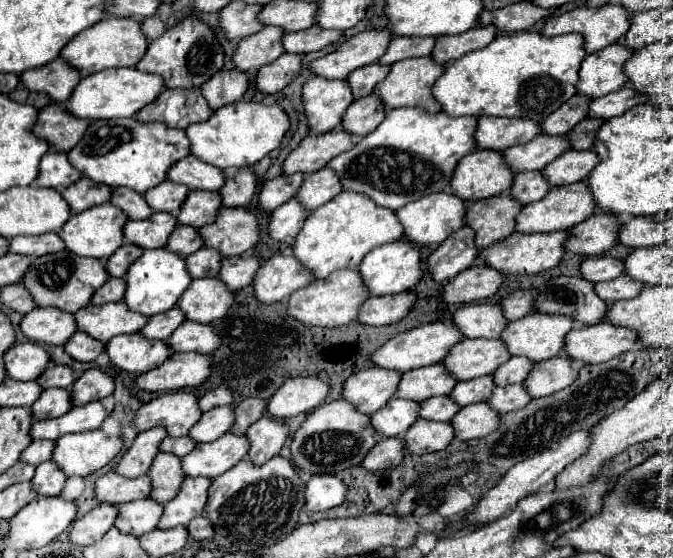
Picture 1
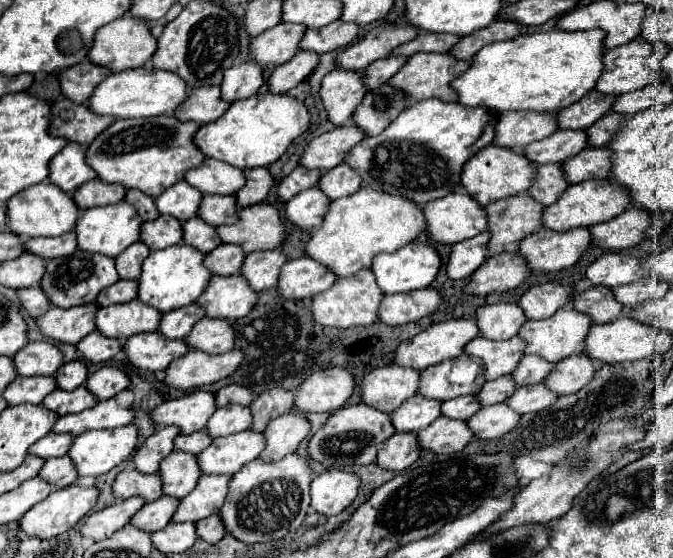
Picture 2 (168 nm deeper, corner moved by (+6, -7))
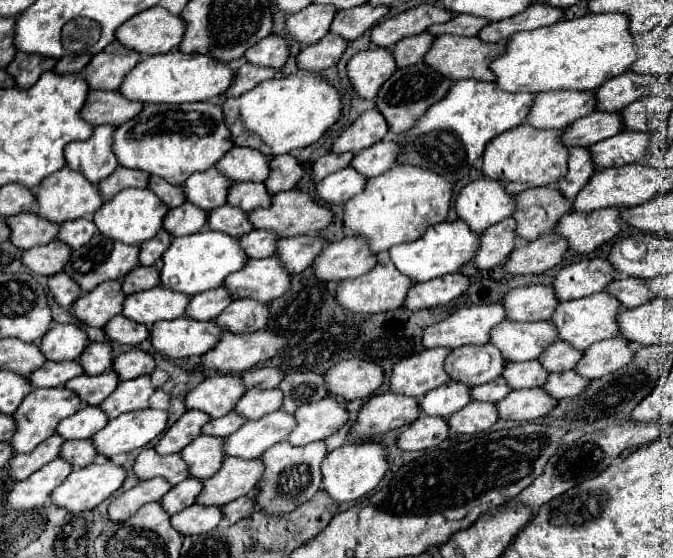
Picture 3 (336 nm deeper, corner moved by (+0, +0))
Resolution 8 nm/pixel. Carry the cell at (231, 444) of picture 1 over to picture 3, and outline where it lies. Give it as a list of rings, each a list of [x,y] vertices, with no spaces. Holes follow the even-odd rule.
[[[276,410],[260,420],[248,420],[240,430],[226,438],[224,452],[240,458],[260,458],[270,446],[288,438],[296,418],[290,412]]]

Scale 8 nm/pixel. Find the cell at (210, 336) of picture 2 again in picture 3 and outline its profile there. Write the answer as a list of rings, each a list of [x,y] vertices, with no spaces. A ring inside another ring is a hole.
[[[240,298],[240,300],[234,300],[216,318],[216,322],[234,334],[264,330],[268,324],[268,316],[270,316],[268,308],[270,308],[270,304],[264,304],[264,302],[258,302],[252,298]]]

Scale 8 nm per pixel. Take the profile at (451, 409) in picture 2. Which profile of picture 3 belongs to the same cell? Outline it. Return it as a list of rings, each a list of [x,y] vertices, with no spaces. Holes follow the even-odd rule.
[[[496,378],[494,382],[488,384],[480,384],[476,388],[472,388],[472,398],[474,400],[482,400],[482,402],[500,402],[506,394],[510,394],[512,388],[508,388],[508,384],[504,384],[504,378]]]

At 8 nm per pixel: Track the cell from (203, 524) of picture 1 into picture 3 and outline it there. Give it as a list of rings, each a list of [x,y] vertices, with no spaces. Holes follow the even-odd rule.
[[[240,496],[238,500],[234,500],[234,502],[230,502],[230,504],[224,506],[224,514],[226,514],[226,518],[234,524],[234,522],[250,516],[252,510],[254,510],[254,506],[256,506],[254,496],[252,496],[252,498],[250,498],[250,496]]]

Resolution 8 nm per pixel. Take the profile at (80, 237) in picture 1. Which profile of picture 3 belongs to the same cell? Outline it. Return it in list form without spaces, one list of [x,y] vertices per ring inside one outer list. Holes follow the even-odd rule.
[[[128,188],[118,192],[112,200],[108,200],[96,214],[94,214],[94,222],[100,230],[100,234],[120,240],[124,244],[142,244],[146,240],[150,240],[152,236],[156,236],[156,232],[162,228],[162,220],[168,212],[168,206],[156,196],[152,194],[148,188]]]

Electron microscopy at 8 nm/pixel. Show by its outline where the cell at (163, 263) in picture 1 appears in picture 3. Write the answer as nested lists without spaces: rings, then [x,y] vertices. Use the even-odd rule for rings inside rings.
[[[204,228],[202,232],[172,240],[170,248],[162,256],[160,278],[162,278],[164,288],[194,296],[194,294],[222,286],[226,276],[236,270],[242,270],[246,262],[248,262],[248,254],[240,246],[240,238]]]

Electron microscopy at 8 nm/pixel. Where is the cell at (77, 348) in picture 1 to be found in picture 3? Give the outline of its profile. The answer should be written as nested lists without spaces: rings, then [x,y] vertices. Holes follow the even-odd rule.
[[[114,316],[108,324],[106,324],[106,334],[110,336],[110,340],[118,340],[120,344],[132,344],[138,346],[140,342],[150,338],[150,330],[148,326],[140,326],[134,320],[128,320],[126,316]]]

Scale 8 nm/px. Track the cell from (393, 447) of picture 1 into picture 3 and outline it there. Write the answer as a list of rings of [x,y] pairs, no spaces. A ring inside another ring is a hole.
[[[420,416],[412,422],[398,438],[398,446],[402,450],[424,450],[438,446],[448,438],[448,420],[440,416]]]

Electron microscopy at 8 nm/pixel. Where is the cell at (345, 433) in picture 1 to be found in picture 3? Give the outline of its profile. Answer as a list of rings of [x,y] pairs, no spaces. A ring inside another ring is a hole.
[[[386,392],[370,398],[362,406],[358,420],[352,428],[352,434],[362,436],[362,440],[374,440],[386,434],[388,430],[412,424],[418,416],[420,416],[418,398]]]

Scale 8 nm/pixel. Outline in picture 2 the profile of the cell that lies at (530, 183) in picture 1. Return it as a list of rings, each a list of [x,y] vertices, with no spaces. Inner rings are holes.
[[[540,165],[536,169],[536,175],[532,179],[532,185],[528,189],[528,195],[532,199],[536,199],[540,205],[548,207],[552,205],[562,191],[568,187],[568,183],[562,177],[562,169],[560,165]]]

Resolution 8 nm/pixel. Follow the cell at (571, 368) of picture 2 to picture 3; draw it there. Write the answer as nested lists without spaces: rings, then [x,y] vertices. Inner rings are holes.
[[[622,336],[608,338],[592,344],[584,352],[582,360],[576,366],[576,372],[588,380],[594,380],[624,368],[628,362],[634,360],[634,354],[634,346],[628,340],[622,340]]]

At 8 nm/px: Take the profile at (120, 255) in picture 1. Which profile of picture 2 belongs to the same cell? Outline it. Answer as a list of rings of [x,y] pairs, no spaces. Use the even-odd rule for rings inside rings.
[[[140,241],[130,245],[122,255],[118,255],[116,271],[118,271],[120,279],[138,279],[140,269],[142,269],[142,261],[148,255],[150,255],[150,249]]]

